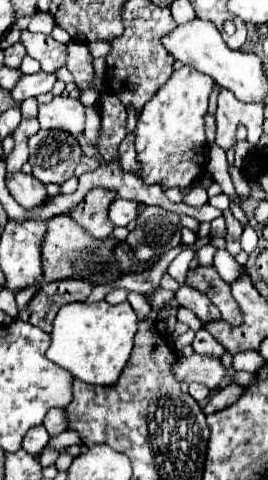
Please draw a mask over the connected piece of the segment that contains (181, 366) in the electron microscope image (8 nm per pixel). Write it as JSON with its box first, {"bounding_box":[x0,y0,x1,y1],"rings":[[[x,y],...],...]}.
{"bounding_box":[173,354,227,390],"rings":[[[191,354],[189,358],[177,358],[175,366],[173,366],[173,374],[175,378],[181,382],[201,382],[205,384],[209,390],[217,388],[223,378],[227,376],[227,368],[223,366],[221,358],[215,356],[207,356],[207,354]]]}

